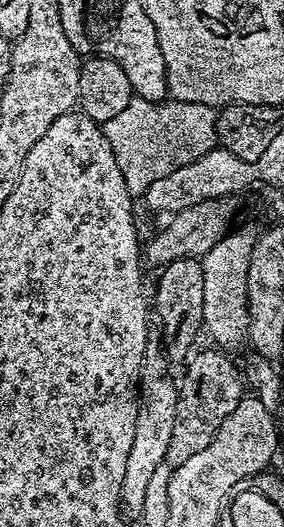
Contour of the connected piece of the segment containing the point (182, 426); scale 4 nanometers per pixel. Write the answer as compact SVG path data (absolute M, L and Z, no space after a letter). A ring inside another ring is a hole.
M210 348L190 354L186 362L187 370L178 382L179 398L166 457L171 467L185 463L185 459L197 455L197 451L205 451L205 447L213 443L213 435L217 435L221 423L225 423L225 419L245 396L245 377L240 366L238 369L229 358L222 357L218 348Z

